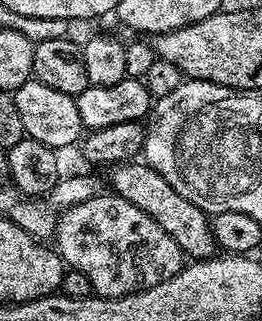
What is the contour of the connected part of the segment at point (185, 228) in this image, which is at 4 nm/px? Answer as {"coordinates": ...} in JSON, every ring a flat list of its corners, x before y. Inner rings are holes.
{"coordinates":[[134,160,112,167,111,174,113,174,112,193,135,204,135,208,143,208,143,212,147,212,147,216,157,221,159,228,163,228,163,232,167,232,167,236,171,236,179,244,182,253,188,259,204,261,206,258,214,257,217,245,208,215,197,205,179,196,179,192,171,188,171,184,159,172,146,165,144,161]]}

